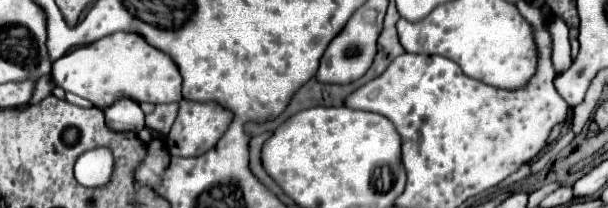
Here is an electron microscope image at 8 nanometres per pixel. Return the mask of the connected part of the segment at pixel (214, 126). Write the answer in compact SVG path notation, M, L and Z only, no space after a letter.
M180 101L178 117L166 137L166 147L172 155L182 155L182 157L198 157L210 151L220 137L228 131L230 123L234 119L234 113L218 103L196 103L196 101Z

